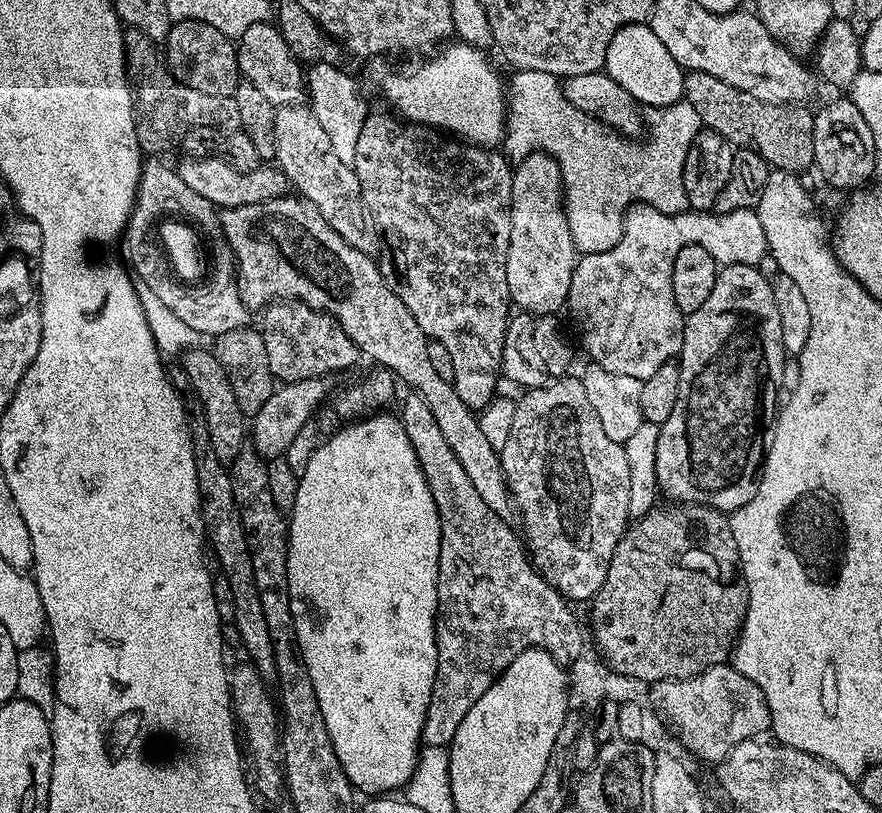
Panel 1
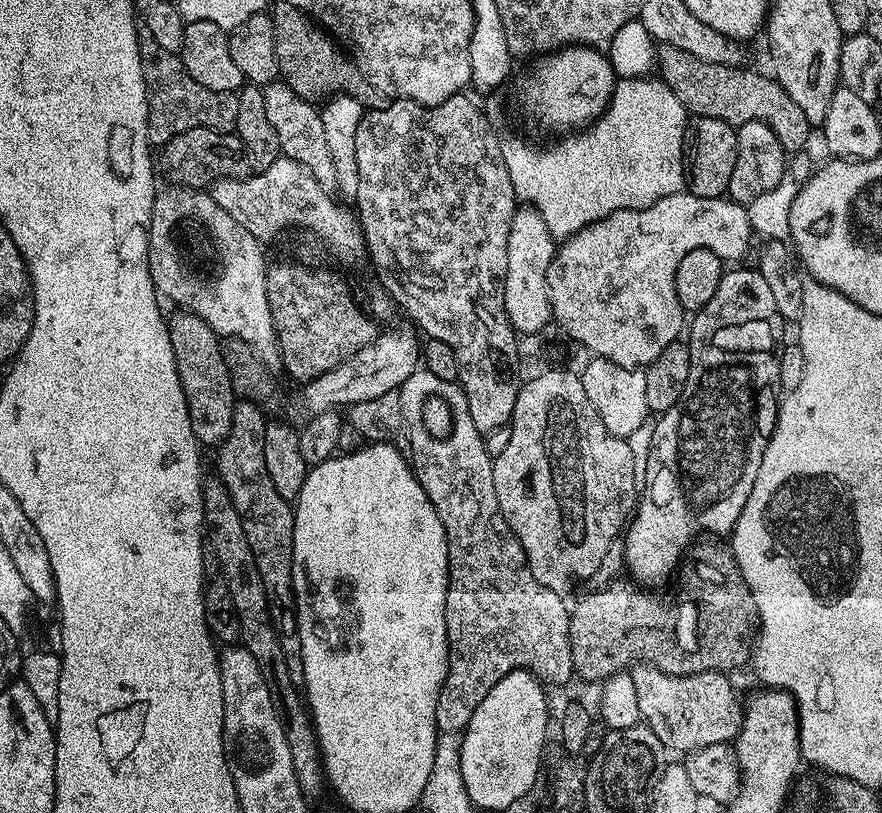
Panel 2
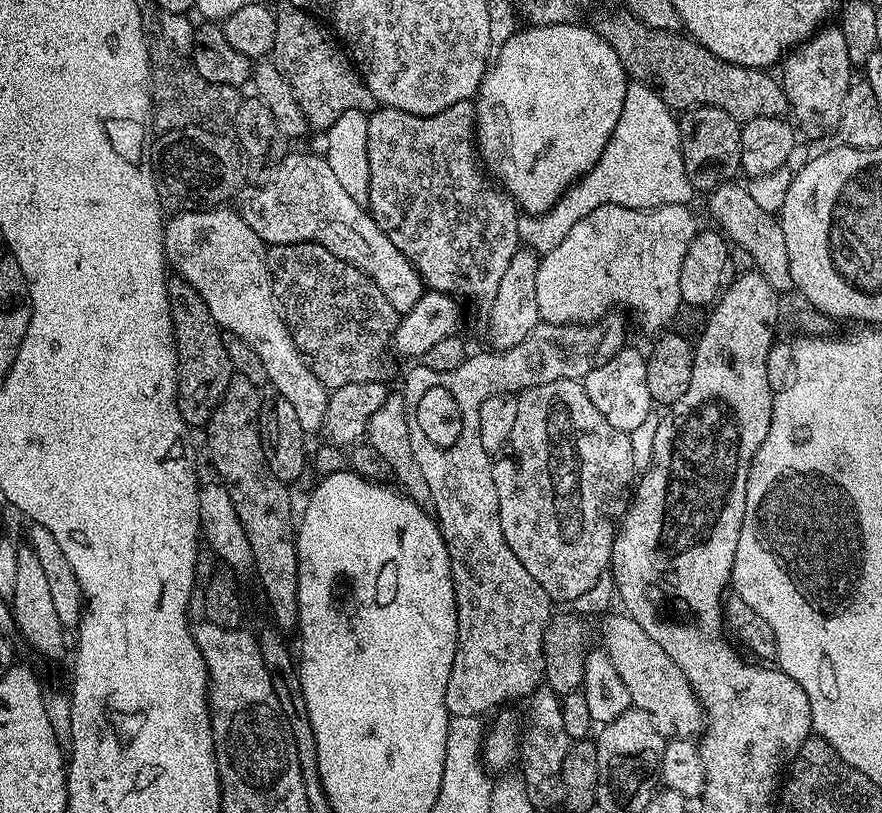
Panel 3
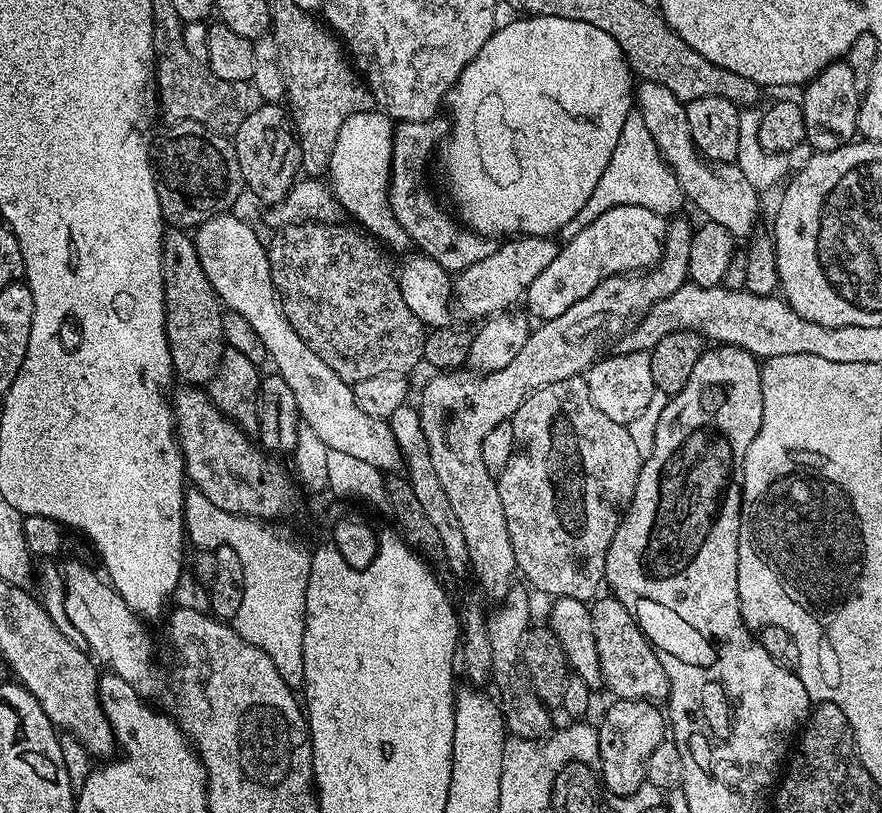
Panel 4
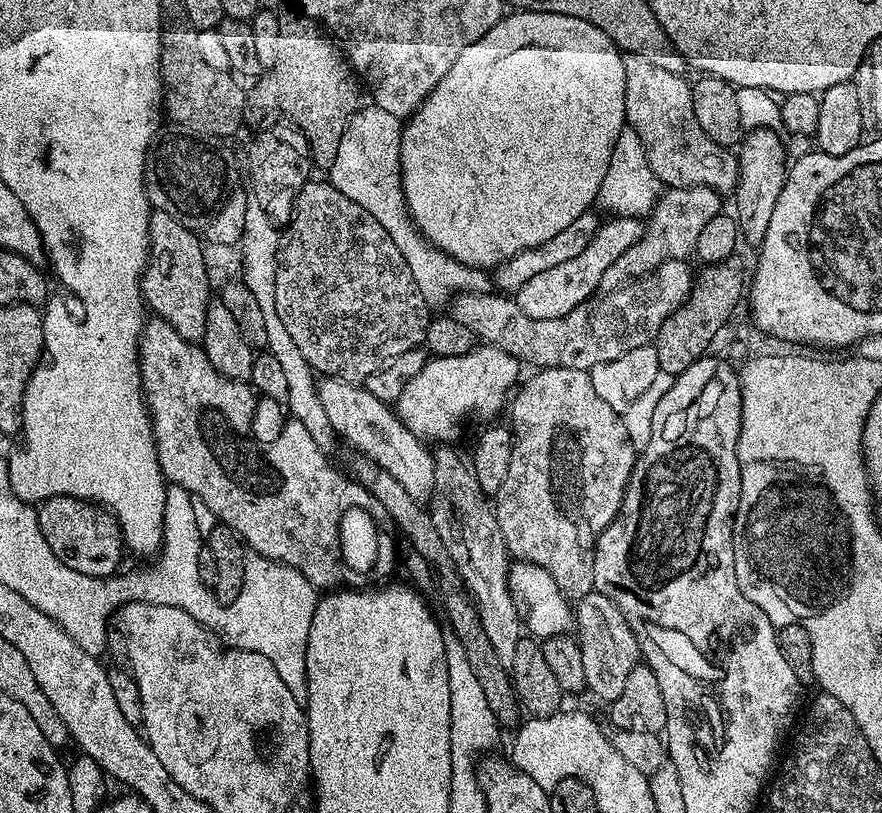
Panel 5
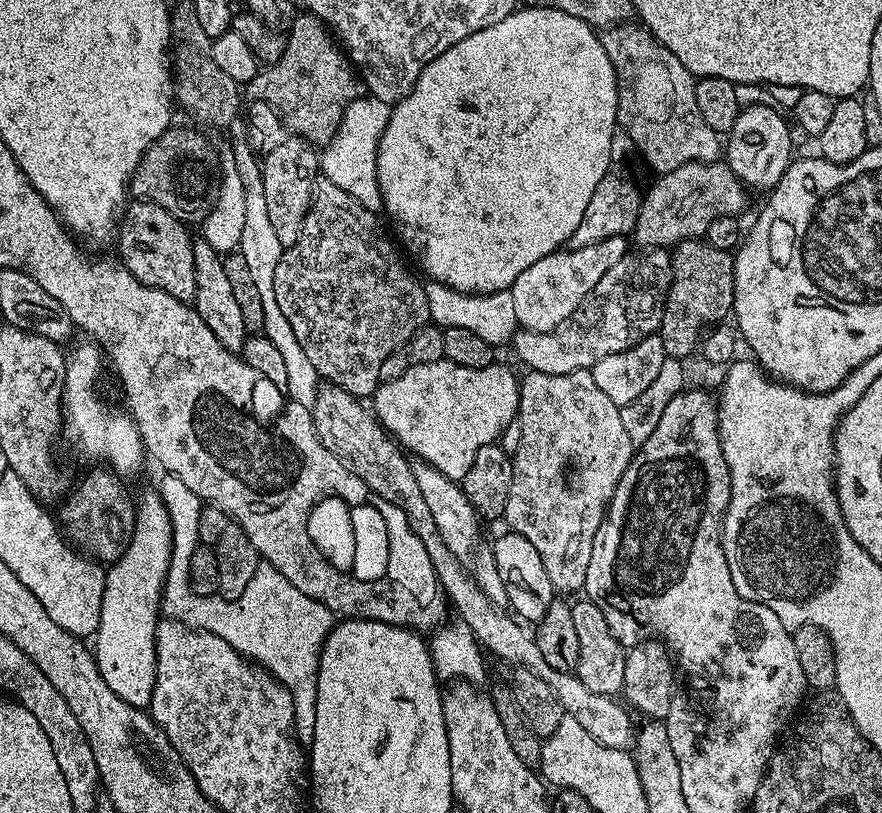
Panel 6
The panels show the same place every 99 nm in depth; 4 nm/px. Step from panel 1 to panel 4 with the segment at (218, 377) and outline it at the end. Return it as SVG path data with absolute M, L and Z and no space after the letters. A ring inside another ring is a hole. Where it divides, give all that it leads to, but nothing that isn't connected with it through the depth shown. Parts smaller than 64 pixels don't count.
M168 230L164 233L164 329L172 355L172 371L188 386L211 384L225 350L222 307L214 286L198 262L196 241L187 231Z

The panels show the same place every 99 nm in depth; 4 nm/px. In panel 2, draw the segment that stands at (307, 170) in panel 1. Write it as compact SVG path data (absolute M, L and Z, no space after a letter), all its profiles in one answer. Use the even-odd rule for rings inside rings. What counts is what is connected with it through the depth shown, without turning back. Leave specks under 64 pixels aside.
M273 82L263 85L264 101L266 102L266 118L270 126L274 126L274 134L278 134L278 142L283 155L294 162L306 166L312 177L326 189L336 187L334 162L330 162L330 149L326 142L326 129L322 127L317 105L310 100L304 100L290 86L283 82Z

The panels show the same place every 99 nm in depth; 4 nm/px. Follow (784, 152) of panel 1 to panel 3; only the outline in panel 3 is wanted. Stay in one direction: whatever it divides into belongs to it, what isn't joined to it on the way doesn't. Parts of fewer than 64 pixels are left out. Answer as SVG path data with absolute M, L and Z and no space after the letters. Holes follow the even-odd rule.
M627 10L602 13L594 21L594 27L603 40L610 42L610 46L614 46L614 54L618 54L629 77L641 84L649 84L673 110L691 110L702 106L714 106L718 110L726 110L726 114L730 114L730 118L741 122L754 118L787 117L789 115L790 109L784 93L784 85L777 77L775 80L771 76L773 74L771 71L747 68L726 62L722 58L710 54L710 50L706 50L696 43L691 36L681 34L679 31L654 30L650 26L646 26L646 22L639 20L634 13Z

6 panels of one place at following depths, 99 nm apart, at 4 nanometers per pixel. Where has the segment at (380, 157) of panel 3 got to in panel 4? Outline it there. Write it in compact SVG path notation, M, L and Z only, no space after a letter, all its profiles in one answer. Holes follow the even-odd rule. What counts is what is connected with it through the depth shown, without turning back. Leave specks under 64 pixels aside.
M443 119L400 122L395 125L392 133L392 169L388 179L388 201L392 207L392 217L402 226L402 230L406 230L409 241L420 247L417 249L423 255L429 256L443 268L463 270L474 266L474 262L482 262L482 258L492 253L494 244L489 237L464 227L447 207L444 209L436 201L435 194L428 189L428 180L424 177L428 159L431 156L433 159L434 153L448 138L450 124L447 119Z

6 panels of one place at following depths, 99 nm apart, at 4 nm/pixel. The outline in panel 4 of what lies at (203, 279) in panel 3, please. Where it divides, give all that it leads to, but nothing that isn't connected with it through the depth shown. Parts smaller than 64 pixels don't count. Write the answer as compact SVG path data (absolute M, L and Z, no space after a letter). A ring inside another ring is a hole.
M221 214L210 218L194 232L198 262L202 262L202 270L210 286L214 286L221 305L227 311L242 314L242 318L246 318L246 322L254 326L254 334L258 334L258 338L262 338L262 346L266 346L270 364L276 367L273 369L279 376L286 378L290 391L294 394L294 402L298 402L298 410L303 423L308 424L314 430L314 434L318 434L318 438L326 442L328 448L342 450L343 453L351 454L361 461L370 462L371 466L380 469L384 474L399 473L402 468L402 457L398 442L392 433L391 423L388 420L376 420L370 414L363 412L358 402L354 402L352 385L338 378L338 374L334 374L334 370L330 370L330 366L326 366L326 362L322 362L322 358L318 358L318 354L314 354L314 350L310 350L306 342L302 342L302 338L294 330L294 326L290 326L286 314L280 308L276 288L272 285L265 241L260 241L259 234L246 221L239 220L238 217L232 215Z

